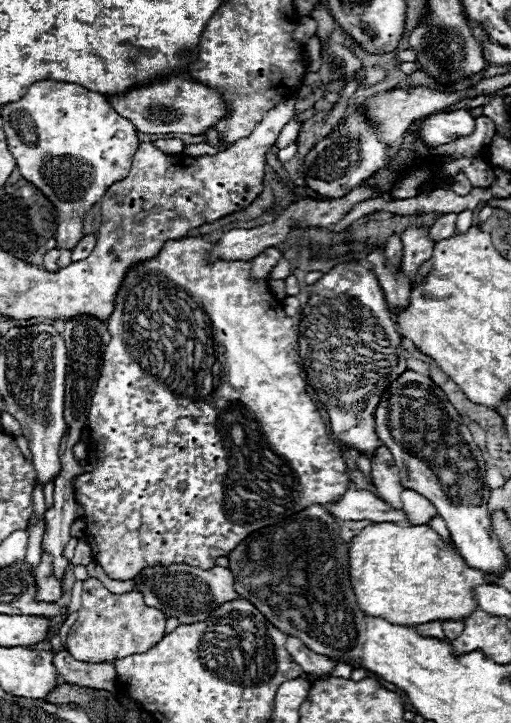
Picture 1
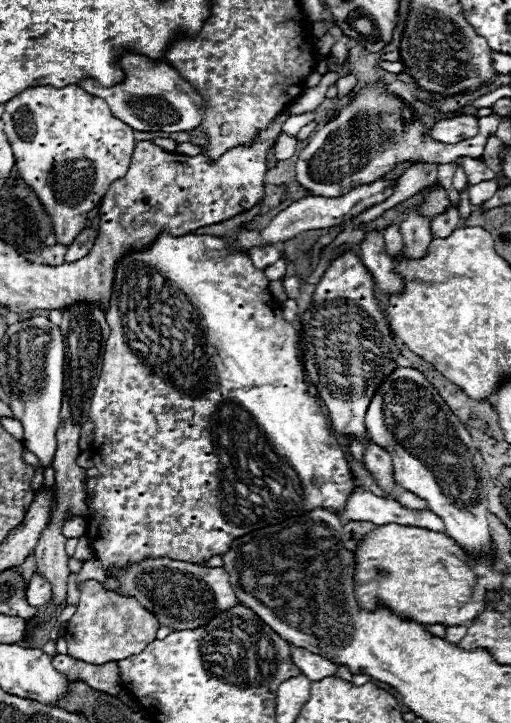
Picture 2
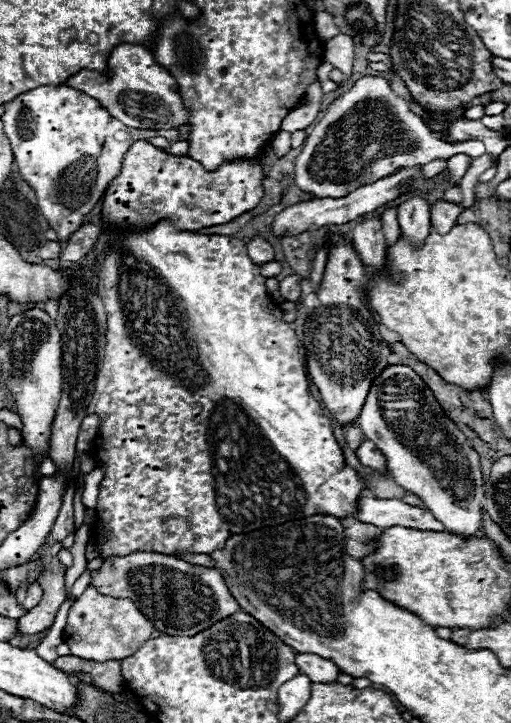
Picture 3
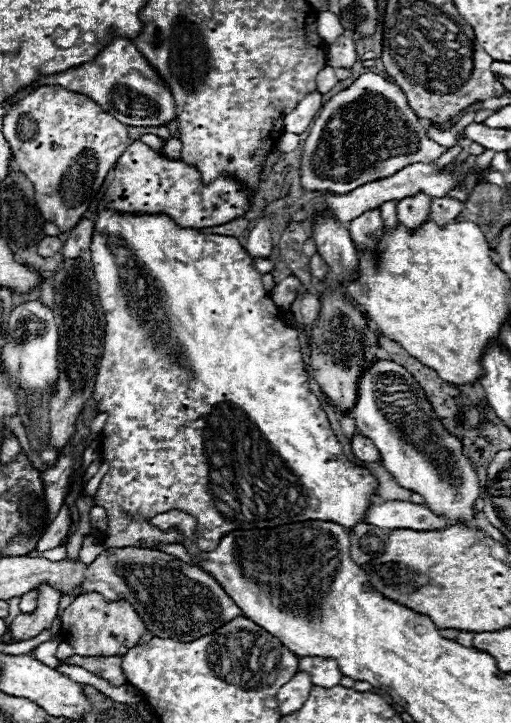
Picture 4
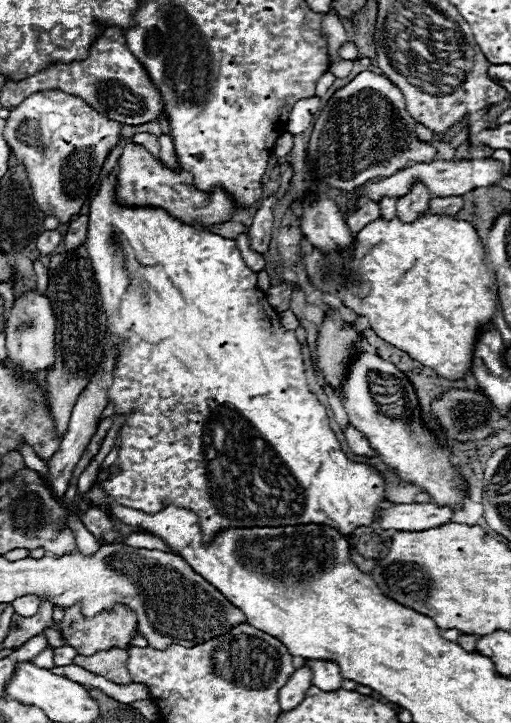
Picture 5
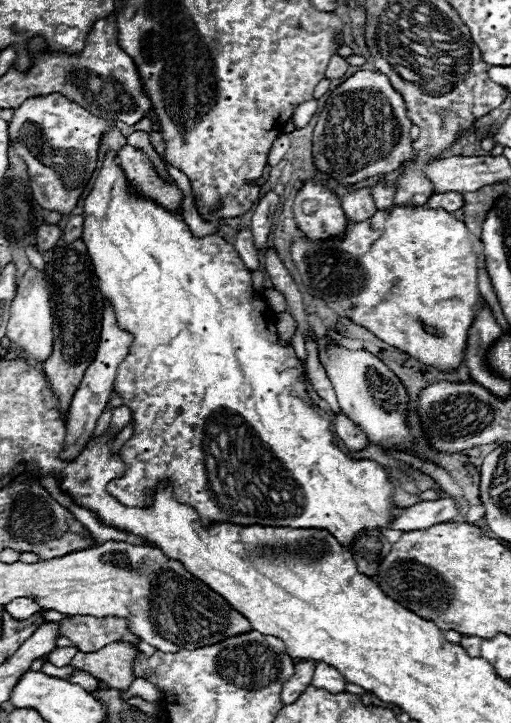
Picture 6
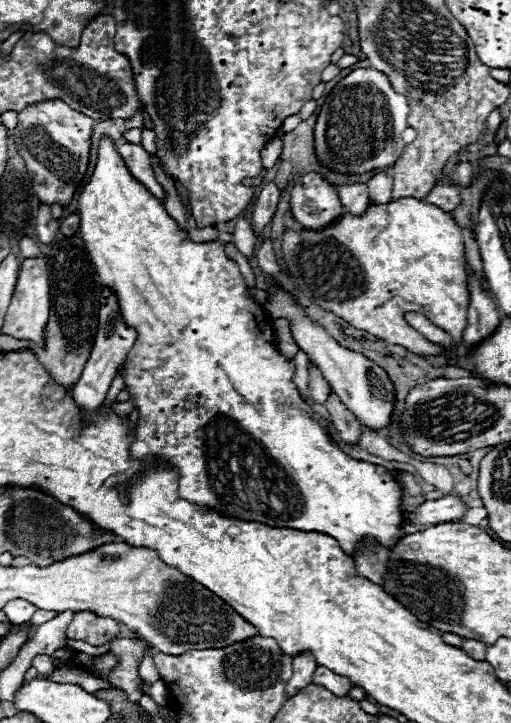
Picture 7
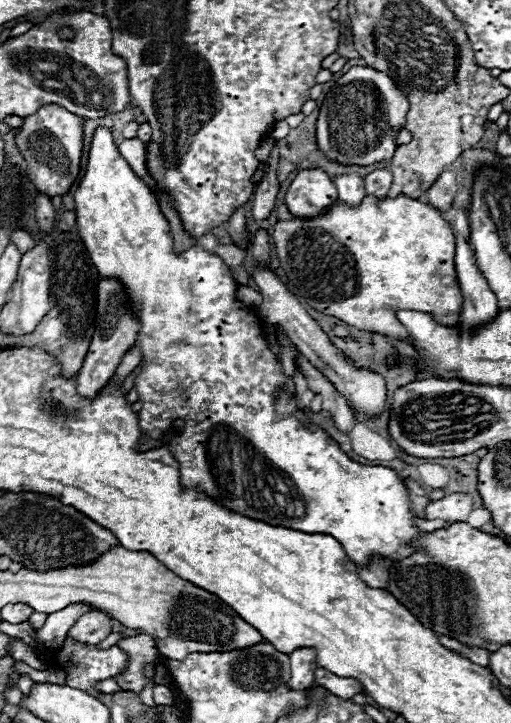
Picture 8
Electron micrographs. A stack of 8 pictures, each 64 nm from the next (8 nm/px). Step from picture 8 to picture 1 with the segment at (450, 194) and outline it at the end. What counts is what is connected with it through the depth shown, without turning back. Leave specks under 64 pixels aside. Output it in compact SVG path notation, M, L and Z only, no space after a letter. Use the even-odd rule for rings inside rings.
M444 214L440 216L432 226L430 226L430 238L436 242L436 240L442 240L442 238L450 238L454 236L456 232L456 214Z

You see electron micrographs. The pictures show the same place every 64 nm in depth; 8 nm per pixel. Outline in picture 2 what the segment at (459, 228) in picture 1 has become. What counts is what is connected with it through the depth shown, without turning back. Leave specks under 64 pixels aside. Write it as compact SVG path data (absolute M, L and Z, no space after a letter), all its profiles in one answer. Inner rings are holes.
M468 182L468 186L460 192L460 204L458 204L458 210L460 210L460 226L464 226L464 222L462 222L462 220L464 220L466 216L470 216L470 212L474 210L474 206L470 204L470 196L468 196L470 186L472 186L472 184Z

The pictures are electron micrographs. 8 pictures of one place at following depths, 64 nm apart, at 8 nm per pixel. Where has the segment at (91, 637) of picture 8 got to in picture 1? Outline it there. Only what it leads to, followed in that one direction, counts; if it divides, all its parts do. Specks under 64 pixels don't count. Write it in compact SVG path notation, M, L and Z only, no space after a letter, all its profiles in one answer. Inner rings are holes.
M88 578L82 586L82 606L68 632L66 650L80 662L112 662L124 656L148 652L164 636L166 618L160 610L144 604L140 592L112 594L100 580Z

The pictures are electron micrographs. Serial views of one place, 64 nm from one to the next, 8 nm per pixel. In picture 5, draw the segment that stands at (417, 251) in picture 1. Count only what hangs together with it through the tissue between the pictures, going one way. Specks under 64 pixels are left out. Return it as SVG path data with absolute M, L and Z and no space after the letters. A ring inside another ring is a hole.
M416 182L408 194L396 198L396 212L404 222L412 222L418 218L418 214L426 212L428 202L432 200L432 194L428 188L420 182Z

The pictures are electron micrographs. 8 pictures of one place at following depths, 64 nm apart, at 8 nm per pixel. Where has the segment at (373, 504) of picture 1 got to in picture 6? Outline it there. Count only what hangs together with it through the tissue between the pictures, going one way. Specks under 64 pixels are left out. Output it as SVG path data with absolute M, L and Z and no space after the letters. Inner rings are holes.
M440 498L440 500L428 500L418 502L410 508L402 508L402 514L396 516L390 528L412 532L412 530L424 530L434 524L452 522L454 516L460 514L460 504L452 498Z

